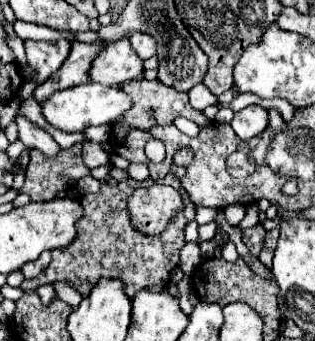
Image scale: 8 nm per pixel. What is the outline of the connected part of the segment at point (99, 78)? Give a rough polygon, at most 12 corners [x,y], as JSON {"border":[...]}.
{"border":[[129,39],[109,43],[91,63],[89,77],[107,87],[143,75]]}

